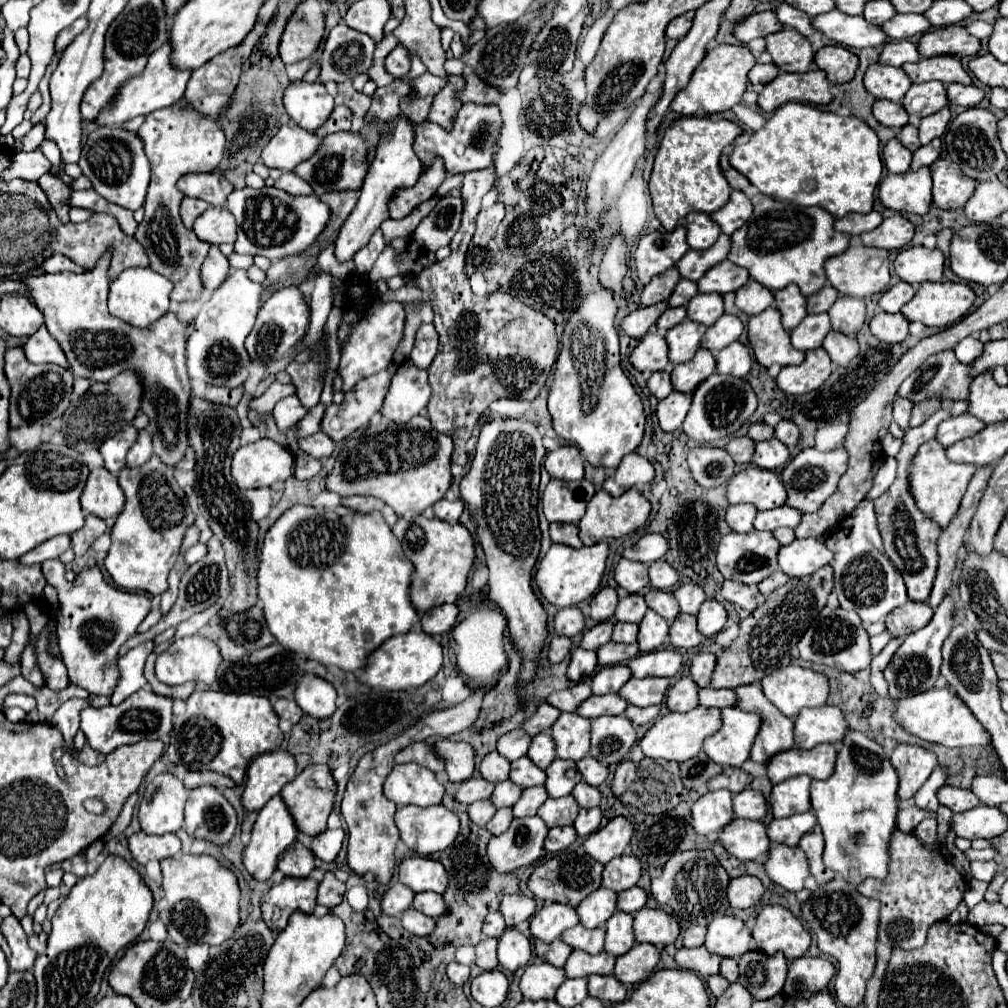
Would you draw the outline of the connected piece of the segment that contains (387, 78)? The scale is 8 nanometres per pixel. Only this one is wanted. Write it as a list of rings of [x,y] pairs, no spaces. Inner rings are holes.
[[[373,65],[371,69],[369,69],[369,79],[377,85],[377,87],[383,87],[383,85],[389,85],[391,81],[393,81],[393,77],[385,71],[385,67],[383,65]]]

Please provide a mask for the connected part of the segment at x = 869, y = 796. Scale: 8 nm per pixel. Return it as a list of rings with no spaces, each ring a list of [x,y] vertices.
[[[853,729],[843,737],[833,775],[811,783],[811,807],[825,837],[823,861],[853,885],[867,877],[883,879],[887,875],[887,843],[899,811],[897,785],[897,773],[883,747]]]

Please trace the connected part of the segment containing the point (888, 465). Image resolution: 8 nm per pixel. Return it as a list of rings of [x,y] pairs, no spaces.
[[[887,457],[875,475],[875,483],[873,483],[871,491],[867,493],[867,499],[875,501],[895,481],[895,473],[897,473],[897,461],[895,461],[895,457]]]

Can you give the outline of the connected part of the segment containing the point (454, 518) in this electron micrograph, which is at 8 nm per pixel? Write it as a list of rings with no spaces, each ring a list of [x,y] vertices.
[[[441,499],[433,505],[433,513],[437,519],[441,521],[447,521],[447,523],[457,523],[461,513],[463,513],[463,501],[461,499],[455,499],[455,501],[447,501],[447,499]]]

